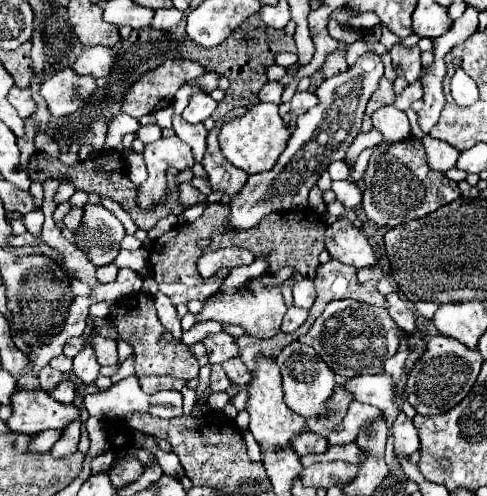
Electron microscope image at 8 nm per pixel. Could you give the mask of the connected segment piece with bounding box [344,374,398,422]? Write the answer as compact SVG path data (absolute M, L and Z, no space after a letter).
M374 374L374 376L352 376L344 382L346 390L354 396L356 402L372 404L386 412L388 420L392 422L398 416L398 404L396 404L396 388L392 386L392 378L386 374Z

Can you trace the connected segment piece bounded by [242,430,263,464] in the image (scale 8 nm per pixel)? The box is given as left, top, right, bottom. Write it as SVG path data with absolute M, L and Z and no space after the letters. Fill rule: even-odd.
M249 430L243 431L242 434L246 443L247 453L251 460L262 464L262 453L259 444Z

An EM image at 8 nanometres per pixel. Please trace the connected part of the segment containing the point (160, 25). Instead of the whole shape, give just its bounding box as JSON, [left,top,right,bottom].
[150,8,182,30]

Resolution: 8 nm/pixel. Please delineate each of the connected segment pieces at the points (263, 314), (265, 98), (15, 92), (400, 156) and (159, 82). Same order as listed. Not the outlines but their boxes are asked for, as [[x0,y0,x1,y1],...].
[[196,278,288,338],[258,82,284,104],[8,86,34,118],[362,138,460,228],[120,58,206,120]]

